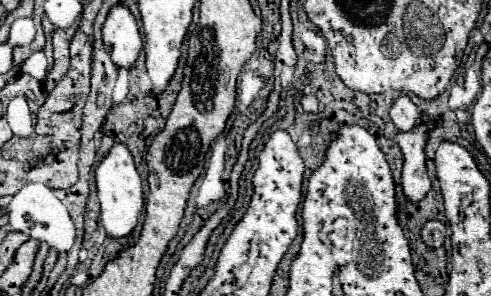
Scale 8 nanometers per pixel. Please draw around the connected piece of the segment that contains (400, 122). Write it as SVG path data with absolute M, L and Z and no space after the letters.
M407 96L397 98L393 102L389 114L391 114L391 120L395 122L395 126L401 132L411 132L413 128L417 128L423 122L423 116L419 114L419 108Z

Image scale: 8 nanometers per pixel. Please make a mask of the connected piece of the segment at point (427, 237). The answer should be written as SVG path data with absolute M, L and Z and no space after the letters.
M429 220L425 222L423 230L421 230L421 238L423 242L429 246L429 248L435 248L435 246L443 246L445 238L449 236L449 228L439 222L439 220Z

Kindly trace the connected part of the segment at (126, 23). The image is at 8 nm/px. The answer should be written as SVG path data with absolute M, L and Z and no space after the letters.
M115 4L103 24L103 44L119 68L131 68L143 48L141 28L131 10Z

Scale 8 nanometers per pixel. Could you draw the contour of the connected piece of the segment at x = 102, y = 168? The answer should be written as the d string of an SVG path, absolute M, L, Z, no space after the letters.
M117 142L109 150L109 154L101 160L101 164L95 170L97 178L97 196L101 202L101 222L109 236L127 236L139 220L139 214L143 210L143 182L135 168L133 156L127 150L125 144Z

